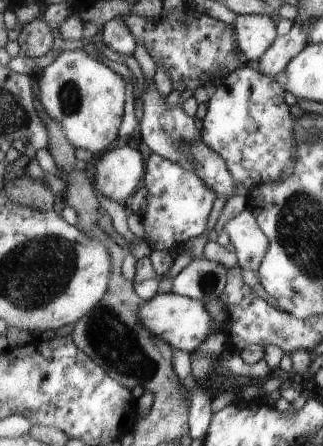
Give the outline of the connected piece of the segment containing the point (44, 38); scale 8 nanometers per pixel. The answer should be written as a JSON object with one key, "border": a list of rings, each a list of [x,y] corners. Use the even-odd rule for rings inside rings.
{"border":[[[42,17],[25,23],[18,36],[18,45],[29,58],[45,56],[53,46],[52,25]]]}

